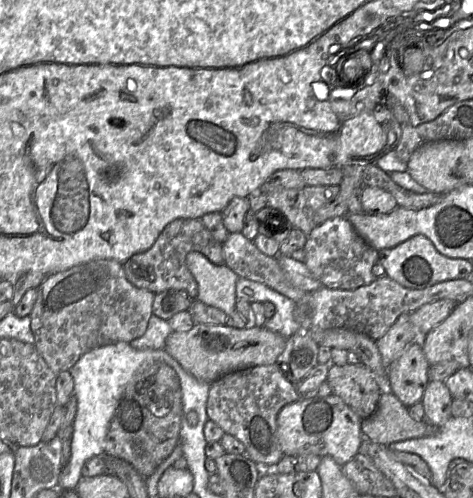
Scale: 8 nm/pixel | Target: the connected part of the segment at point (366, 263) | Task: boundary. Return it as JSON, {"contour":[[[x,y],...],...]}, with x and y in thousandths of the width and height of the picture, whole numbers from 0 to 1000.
{"contour":[[[708,436],[668,452],[649,474],[641,508],[641,528],[679,572],[693,580],[755,580],[797,560],[786,540],[801,524],[803,506],[772,486],[732,436]]]}

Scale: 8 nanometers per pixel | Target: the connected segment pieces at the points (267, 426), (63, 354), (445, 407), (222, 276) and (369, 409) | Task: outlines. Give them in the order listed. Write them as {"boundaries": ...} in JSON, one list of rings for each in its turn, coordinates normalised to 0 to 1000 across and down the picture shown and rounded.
{"boundaries":[[[[577,729],[501,743],[459,761],[442,781],[436,827],[442,843],[516,892],[516,914],[567,948],[600,916],[586,880],[586,835],[600,815],[632,799],[619,769]]],[[[203,520],[156,534],[144,542],[129,544],[104,552],[78,578],[78,596],[63,629],[66,665],[70,667],[74,685],[72,695],[95,723],[104,739],[121,753],[131,745],[146,745],[150,737],[167,723],[167,719],[195,701],[239,691],[245,687],[275,689],[279,683],[300,675],[311,659],[321,629],[321,612],[328,590],[309,582],[290,578],[279,572],[266,558],[260,532],[241,520]]],[[[909,763],[890,801],[899,825],[899,841],[918,855],[937,853],[956,837],[956,803],[958,797],[941,767]]],[[[419,506],[395,510],[393,532],[419,572],[414,600],[486,633],[501,606],[503,552],[476,532],[446,528]]],[[[763,729],[698,731],[689,767],[765,843],[793,827],[810,789],[791,749]]]]}

